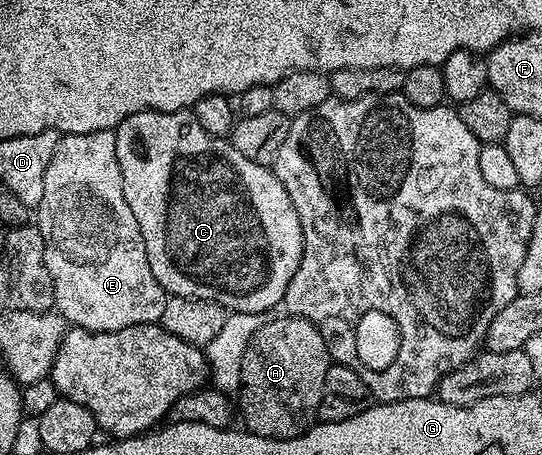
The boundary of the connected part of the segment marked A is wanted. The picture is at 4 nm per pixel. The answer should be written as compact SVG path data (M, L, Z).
M277 317L253 334L241 357L240 387L237 411L243 414L242 426L253 435L270 439L292 439L304 435L316 422L321 405L321 389L325 389L325 373L333 365L331 351L319 330L307 319Z

